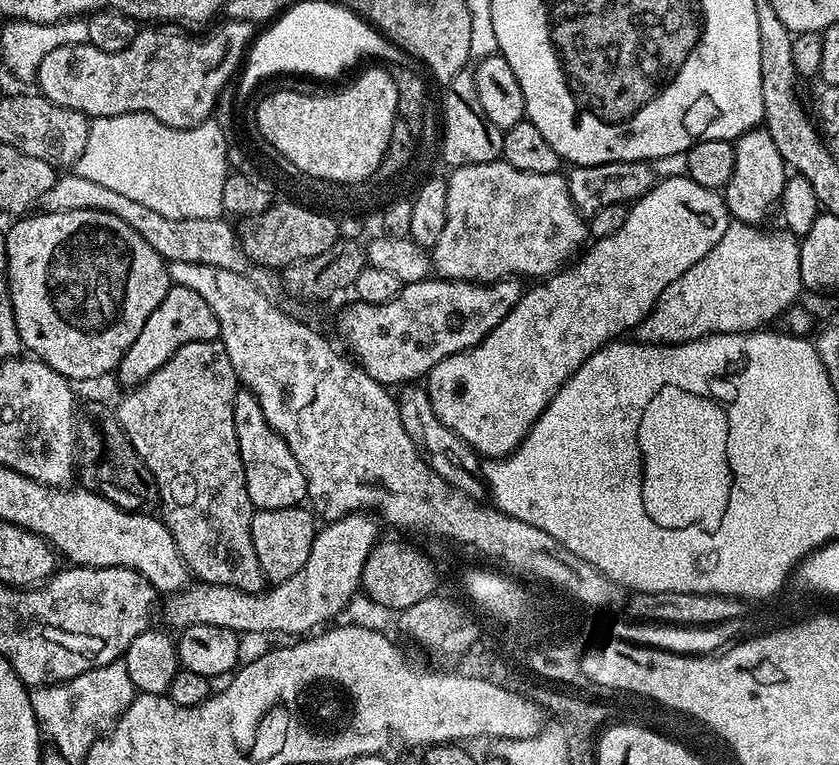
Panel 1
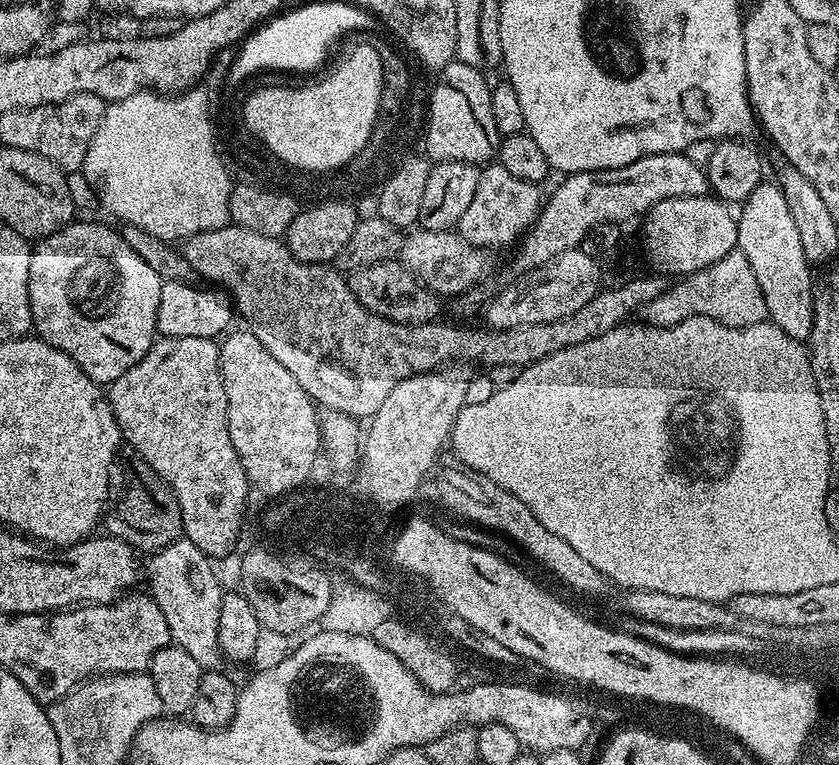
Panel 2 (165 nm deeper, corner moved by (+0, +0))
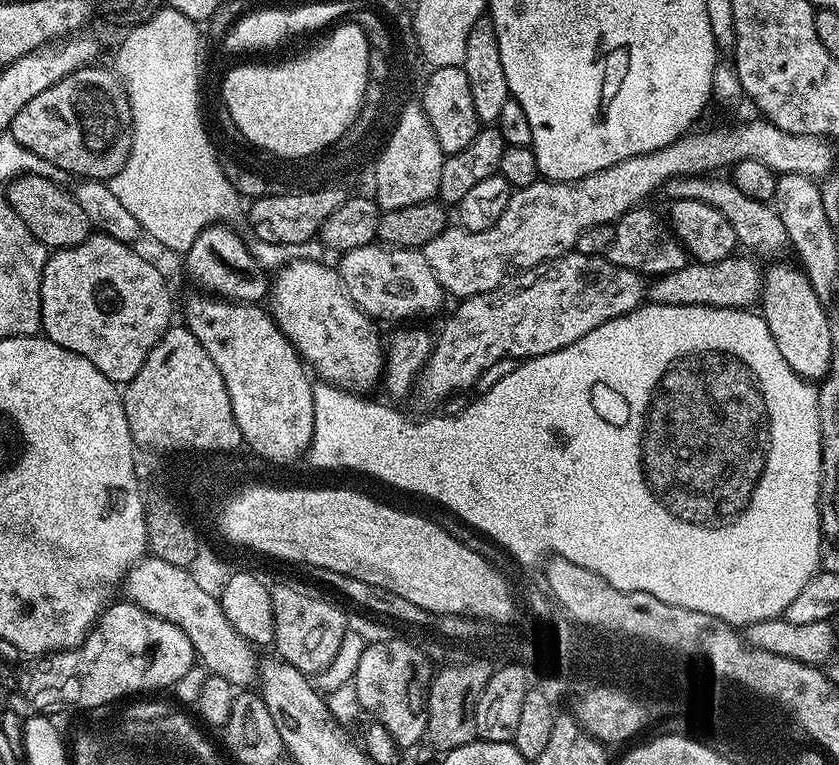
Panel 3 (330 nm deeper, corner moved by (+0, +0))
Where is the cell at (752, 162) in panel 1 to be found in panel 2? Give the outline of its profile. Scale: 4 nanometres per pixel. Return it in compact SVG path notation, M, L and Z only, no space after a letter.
M765 182L739 205L736 222L738 238L737 249L746 256L754 277L758 280L762 294L765 296L767 319L778 330L790 338L801 342L812 335L814 326L814 283L813 265L809 264L806 253L802 251L802 242L798 238L798 229L790 215L790 206L786 206L786 194L775 182Z

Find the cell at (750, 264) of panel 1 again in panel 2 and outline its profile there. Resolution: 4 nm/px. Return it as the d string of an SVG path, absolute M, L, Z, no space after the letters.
M736 249L718 262L671 283L653 302L644 304L638 316L643 323L656 328L672 328L692 317L708 317L731 328L745 328L763 323L768 317L768 310L750 262L740 249Z

